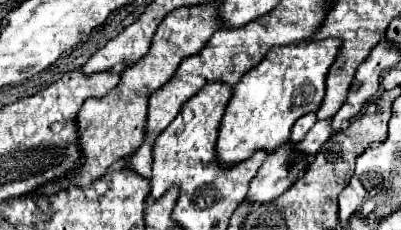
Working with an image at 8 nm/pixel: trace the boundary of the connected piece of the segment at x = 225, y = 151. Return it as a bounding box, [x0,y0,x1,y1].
[216,38,340,164]

